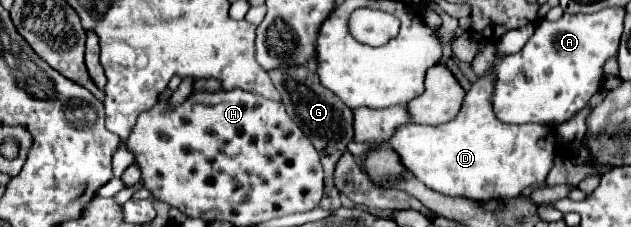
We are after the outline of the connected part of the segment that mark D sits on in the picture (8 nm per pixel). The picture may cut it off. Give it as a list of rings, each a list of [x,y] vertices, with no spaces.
[[[493,68],[487,70],[483,78],[479,78],[471,90],[465,96],[463,108],[447,124],[439,126],[425,126],[425,124],[403,124],[397,128],[395,136],[391,138],[389,146],[403,158],[405,168],[417,176],[427,188],[447,194],[447,196],[463,196],[471,200],[485,200],[485,198],[517,198],[525,188],[543,184],[549,170],[553,168],[553,160],[557,154],[563,152],[561,142],[557,140],[557,134],[551,126],[545,124],[509,124],[501,122],[489,100],[493,98],[493,84],[495,84],[495,72]]]

